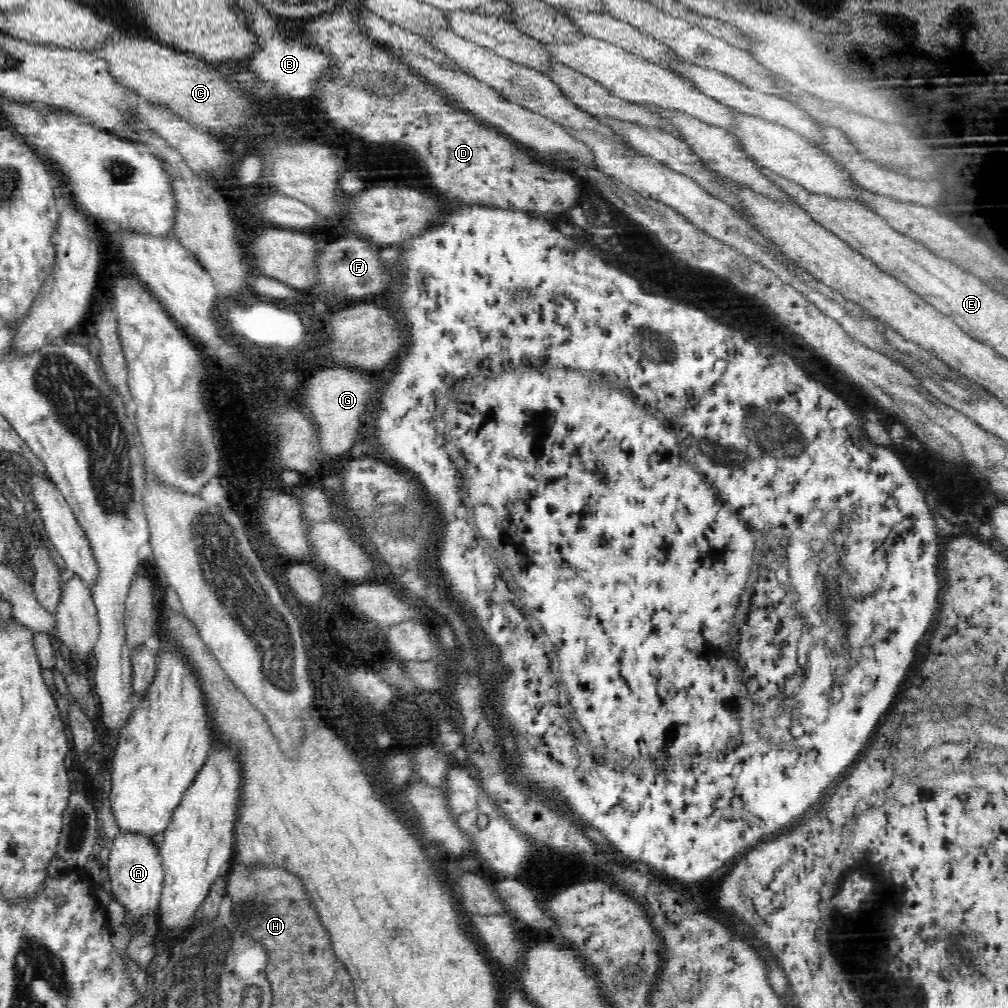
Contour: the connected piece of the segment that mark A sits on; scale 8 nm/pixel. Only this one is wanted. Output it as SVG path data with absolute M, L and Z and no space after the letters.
M122 829L110 844L108 856L108 876L111 890L116 899L138 922L152 910L158 910L164 884L164 865L161 849L154 844L152 837L144 831L124 831Z

